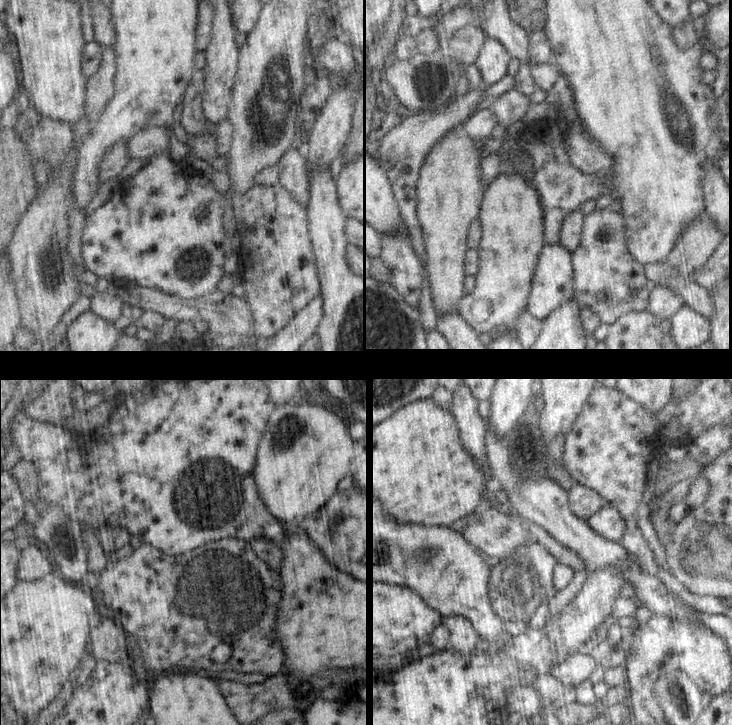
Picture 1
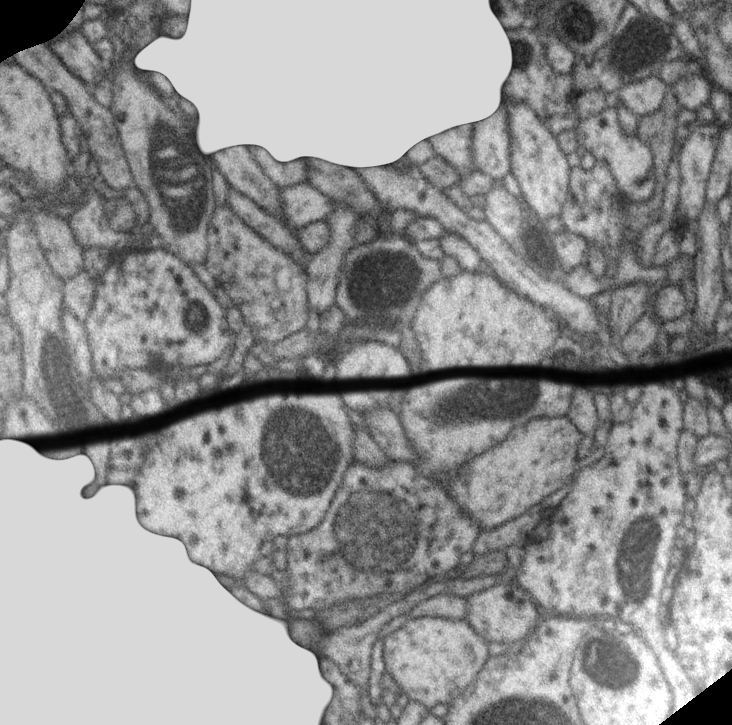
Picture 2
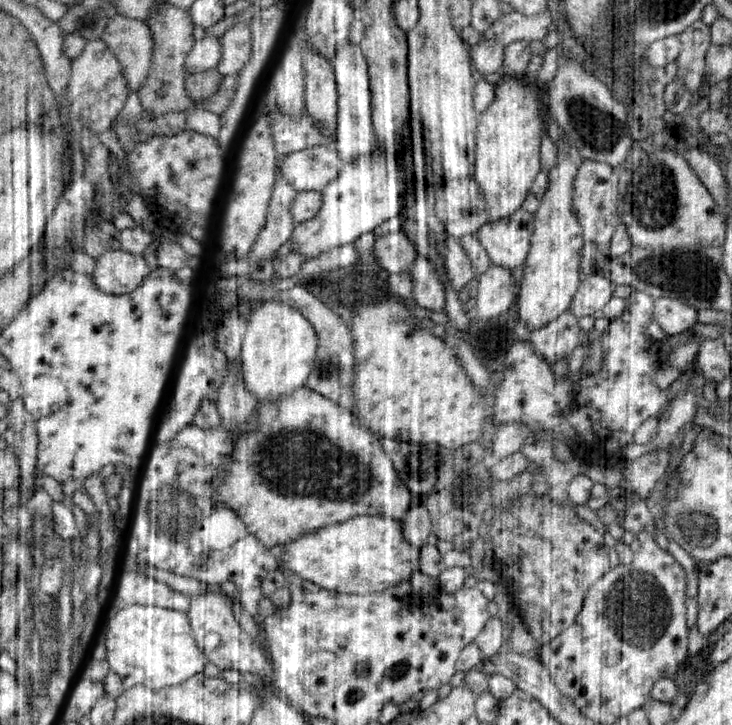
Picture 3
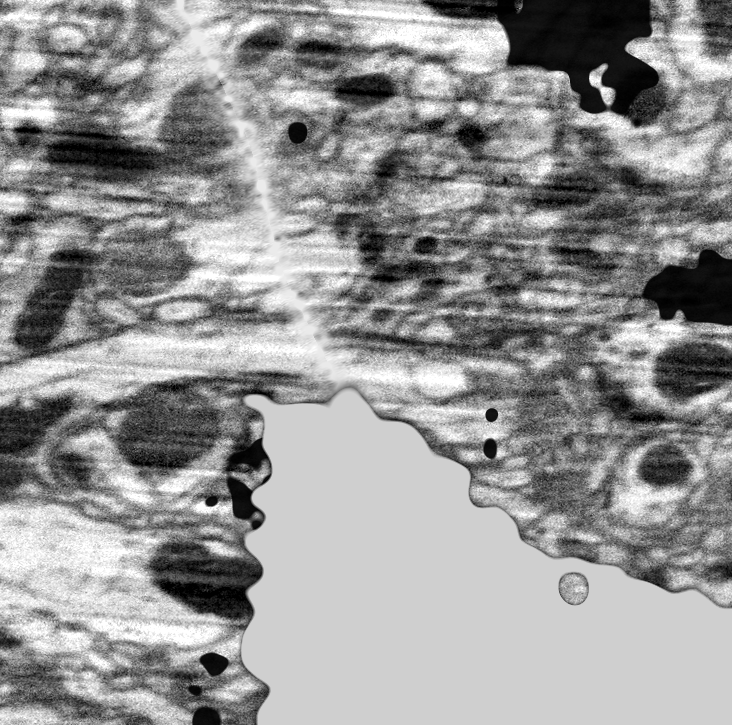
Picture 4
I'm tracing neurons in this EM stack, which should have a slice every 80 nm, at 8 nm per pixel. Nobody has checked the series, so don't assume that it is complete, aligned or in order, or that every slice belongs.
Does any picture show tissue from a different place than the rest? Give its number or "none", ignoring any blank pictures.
4

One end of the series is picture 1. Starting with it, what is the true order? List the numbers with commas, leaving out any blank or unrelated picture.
1, 2, 3

